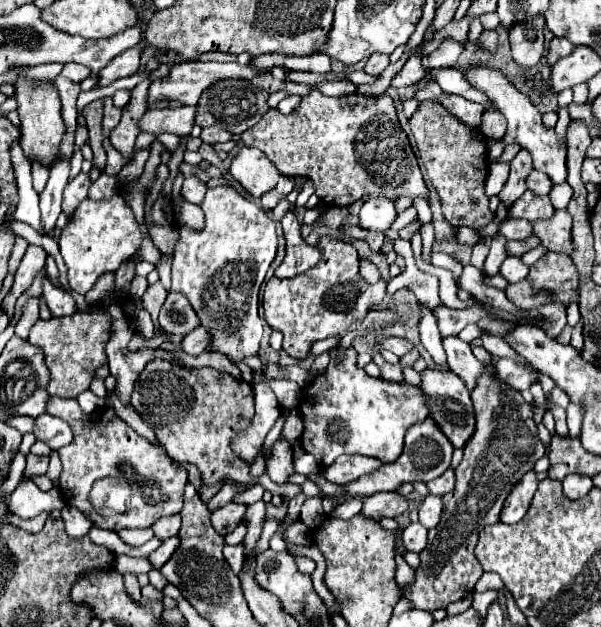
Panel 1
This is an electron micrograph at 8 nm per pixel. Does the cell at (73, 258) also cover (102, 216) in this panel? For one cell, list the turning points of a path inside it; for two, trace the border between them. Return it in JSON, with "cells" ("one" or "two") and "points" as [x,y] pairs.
{"cells":"one","points":[[82,232]]}

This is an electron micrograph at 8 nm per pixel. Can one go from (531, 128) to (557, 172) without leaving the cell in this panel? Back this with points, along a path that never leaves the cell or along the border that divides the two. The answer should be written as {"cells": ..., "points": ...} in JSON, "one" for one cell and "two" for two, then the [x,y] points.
{"cells":"one","points":[[542,146]]}

